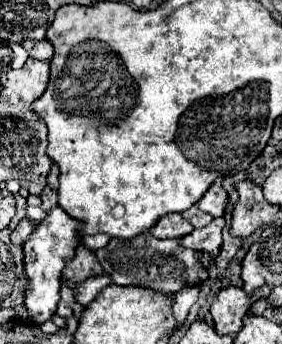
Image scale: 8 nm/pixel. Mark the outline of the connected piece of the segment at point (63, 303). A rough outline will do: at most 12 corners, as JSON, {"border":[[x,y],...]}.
{"border":[[61,280],[61,300],[57,314],[79,316],[83,306],[73,290]]}

